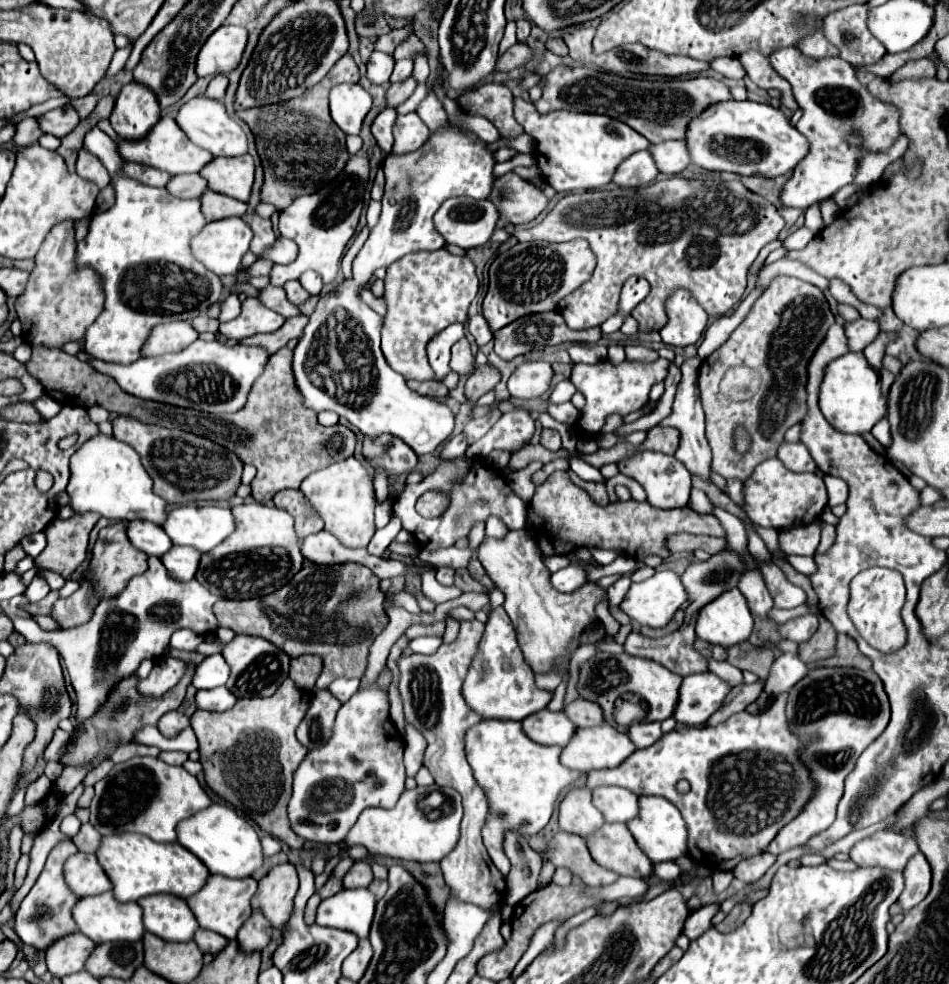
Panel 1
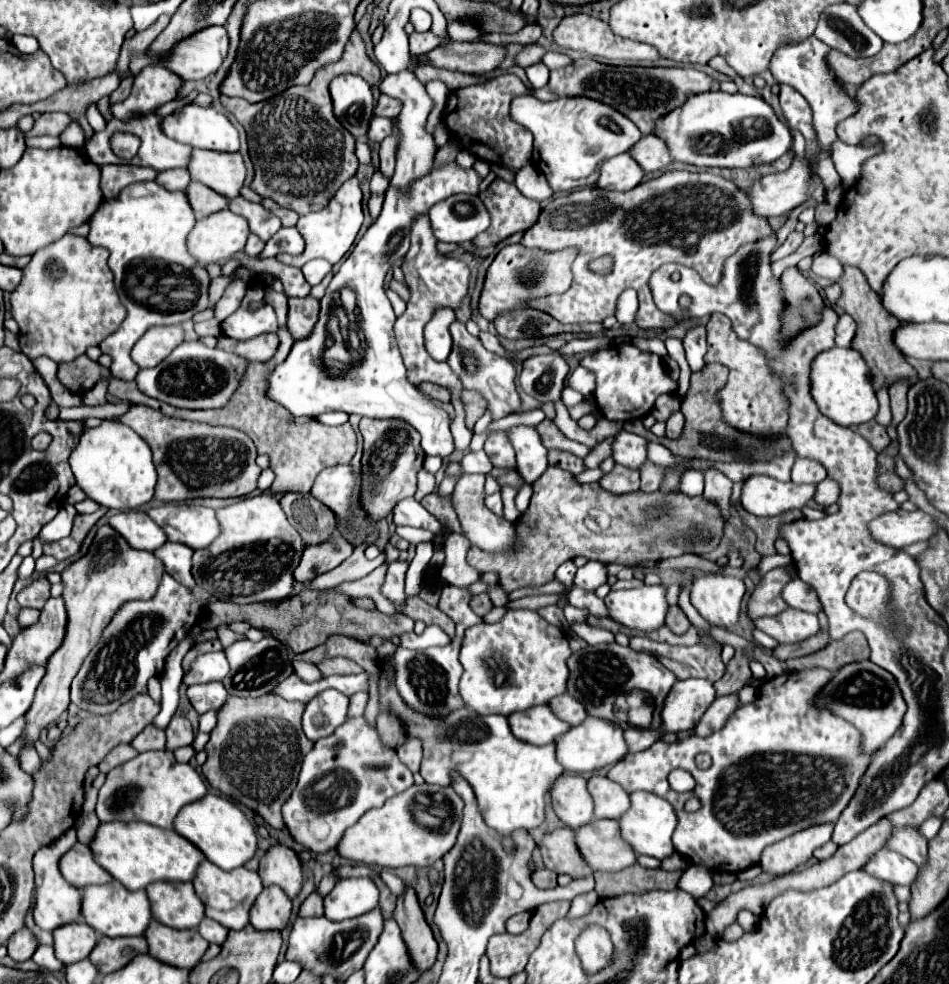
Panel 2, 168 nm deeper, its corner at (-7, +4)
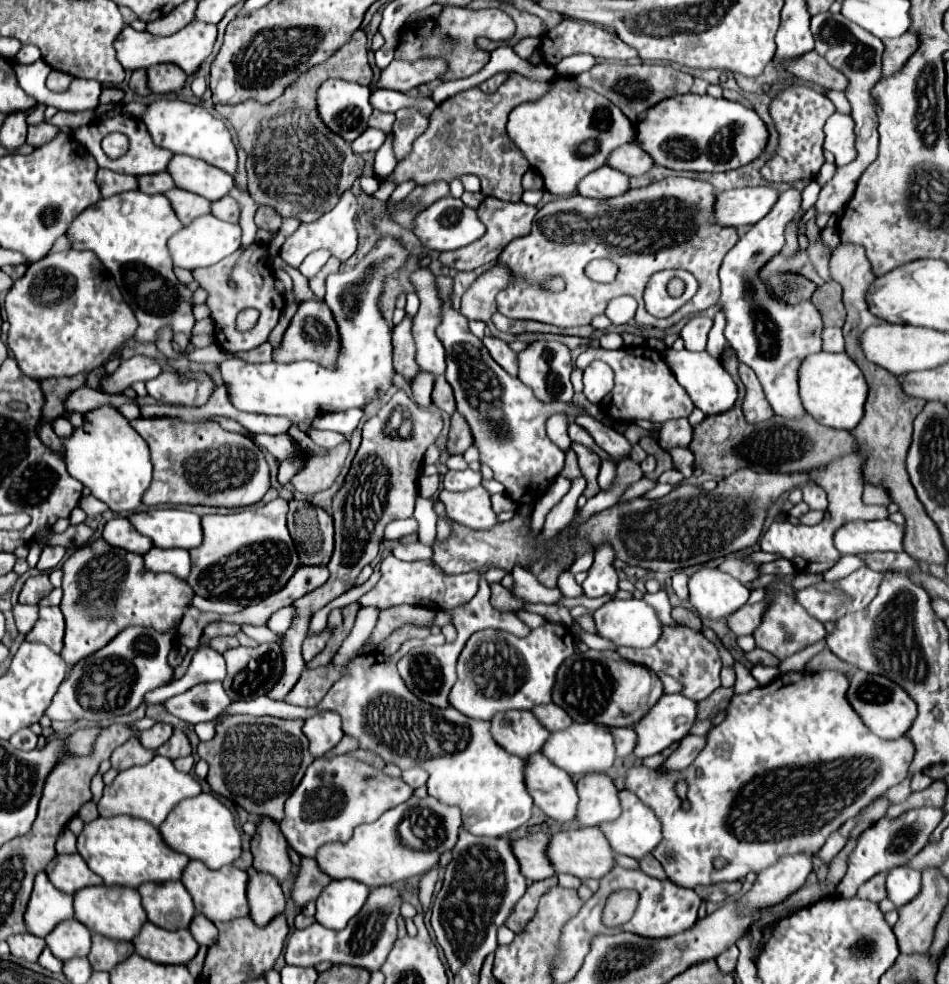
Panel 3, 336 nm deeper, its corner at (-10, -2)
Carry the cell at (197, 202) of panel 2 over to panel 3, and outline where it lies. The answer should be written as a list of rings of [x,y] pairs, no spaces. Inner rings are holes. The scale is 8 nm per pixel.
[[[173,189],[165,193],[171,201],[171,207],[183,225],[189,225],[195,217],[211,213],[211,203],[195,193],[187,193],[183,189]]]

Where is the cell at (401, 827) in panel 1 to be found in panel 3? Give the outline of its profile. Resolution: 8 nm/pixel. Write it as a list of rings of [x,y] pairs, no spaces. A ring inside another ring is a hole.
[[[411,797],[409,801],[383,813],[377,821],[355,827],[353,837],[347,843],[325,843],[323,847],[319,847],[319,851],[315,855],[319,869],[325,875],[331,875],[331,879],[355,879],[359,883],[365,883],[371,889],[381,887],[381,885],[401,883],[413,875],[425,875],[431,867],[437,865],[439,855],[445,849],[451,849],[455,845],[457,831],[461,827],[461,811],[459,811],[459,807],[449,807],[449,805],[443,805],[443,803],[433,799],[437,817],[447,819],[447,841],[445,841],[445,847],[437,847],[437,849],[429,849],[429,851],[417,851],[417,849],[405,847],[399,841],[399,833],[397,833],[397,825],[401,823],[403,813],[407,811],[407,805],[413,805],[413,803],[419,803],[419,799]]]

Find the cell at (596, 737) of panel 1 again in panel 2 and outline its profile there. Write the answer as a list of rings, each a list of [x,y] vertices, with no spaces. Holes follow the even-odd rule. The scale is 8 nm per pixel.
[[[588,717],[582,725],[572,727],[564,735],[556,739],[556,759],[570,773],[592,773],[606,765],[614,765],[628,753],[628,745],[624,741],[624,729],[612,721],[604,721],[598,717]]]

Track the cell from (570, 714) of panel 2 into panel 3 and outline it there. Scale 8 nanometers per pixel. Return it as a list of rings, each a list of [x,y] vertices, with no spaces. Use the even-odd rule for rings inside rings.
[[[547,703],[543,707],[533,707],[531,713],[539,719],[539,723],[543,723],[543,727],[547,725],[549,731],[559,731],[559,729],[565,729],[573,723],[571,717],[555,703]]]

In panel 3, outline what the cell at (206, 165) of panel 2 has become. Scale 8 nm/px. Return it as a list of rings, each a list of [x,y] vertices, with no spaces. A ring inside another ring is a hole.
[[[173,155],[167,173],[175,179],[175,187],[201,195],[209,201],[225,197],[233,187],[233,177],[229,173],[189,155]]]

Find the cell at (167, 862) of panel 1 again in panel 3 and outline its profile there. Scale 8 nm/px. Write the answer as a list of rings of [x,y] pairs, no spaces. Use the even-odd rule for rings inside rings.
[[[97,817],[83,825],[83,831],[77,835],[77,853],[85,859],[91,871],[95,871],[105,885],[123,885],[137,889],[141,883],[155,881],[175,881],[181,879],[183,869],[189,863],[189,857],[169,849],[159,831],[151,823],[135,817]]]

